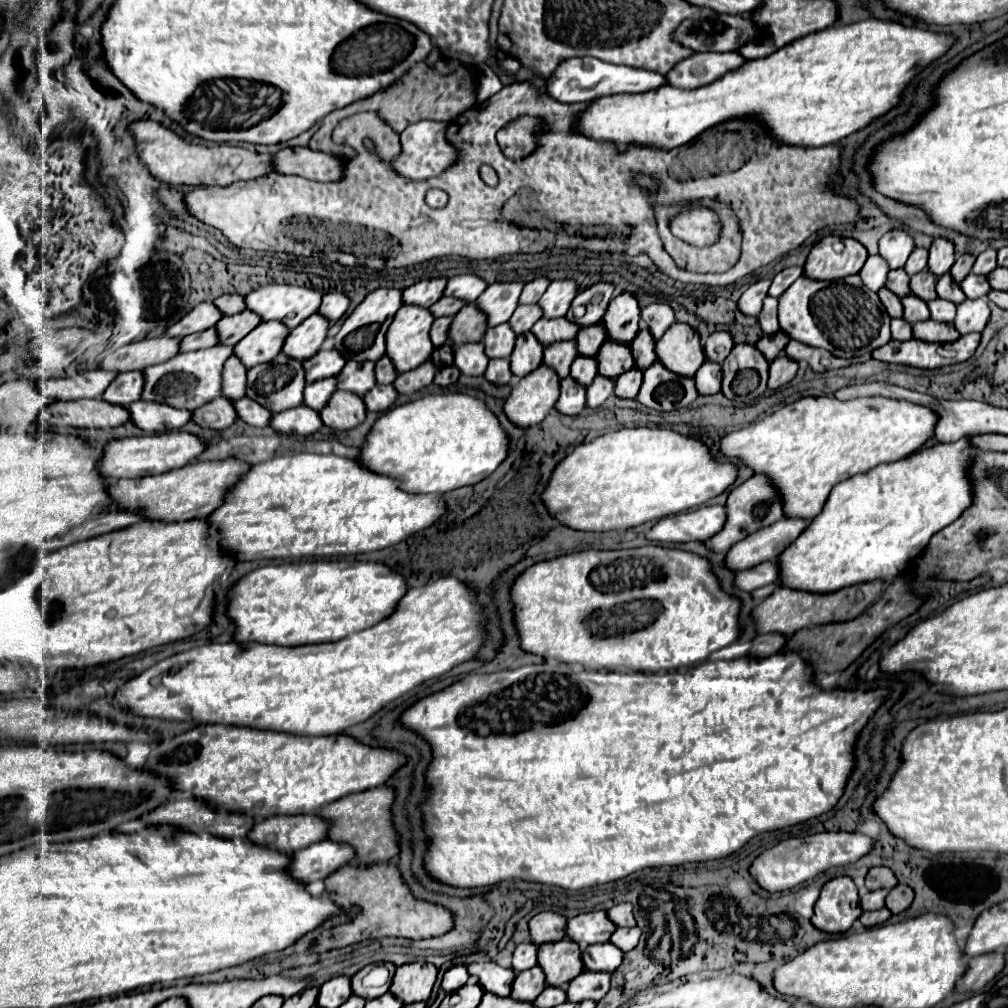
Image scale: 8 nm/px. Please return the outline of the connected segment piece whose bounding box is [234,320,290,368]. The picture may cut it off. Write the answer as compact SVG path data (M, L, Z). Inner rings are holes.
M262 322L256 330L252 330L236 344L234 354L246 364L246 368L268 362L282 352L288 330L290 328L282 322Z

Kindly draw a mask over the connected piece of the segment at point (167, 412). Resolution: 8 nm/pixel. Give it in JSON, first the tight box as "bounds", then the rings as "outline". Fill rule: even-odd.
{"bounds":[128,402,192,432],"outline":[[[132,402],[128,406],[132,414],[132,422],[146,430],[146,432],[168,432],[168,430],[178,430],[184,424],[190,422],[192,412],[188,410],[176,410],[172,406],[164,406],[160,402]]]}

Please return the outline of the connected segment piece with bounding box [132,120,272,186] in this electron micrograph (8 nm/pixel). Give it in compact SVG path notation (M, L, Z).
M144 120L136 122L132 126L138 148L142 150L142 160L146 162L148 170L162 182L168 184L190 184L190 186L228 186L240 180L254 180L266 174L272 174L268 170L268 158L272 158L270 152L254 152L242 146L230 146L230 144L196 144L178 134L172 128L162 126L160 122Z

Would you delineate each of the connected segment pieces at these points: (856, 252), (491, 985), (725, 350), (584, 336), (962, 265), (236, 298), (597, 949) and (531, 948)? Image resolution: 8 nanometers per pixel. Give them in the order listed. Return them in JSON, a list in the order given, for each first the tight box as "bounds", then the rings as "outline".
[{"bounds":[806,236,868,280],"outline":[[[834,236],[822,238],[810,252],[806,262],[806,276],[816,280],[838,280],[858,274],[868,258],[868,250],[854,238],[840,238],[844,248],[836,248]]]},{"bounds":[468,962,516,996],"outline":[[[480,962],[480,964],[470,964],[468,972],[478,976],[480,986],[492,994],[508,996],[512,990],[512,982],[516,978],[516,972],[512,968],[502,968],[496,962]]]},{"bounds":[704,330,734,364],"outline":[[[718,330],[718,332],[712,332],[708,342],[704,344],[704,354],[706,354],[708,360],[722,364],[724,358],[730,354],[732,346],[734,346],[734,340],[732,340],[730,332]]]},{"bounds":[576,322,608,356],"outline":[[[598,322],[596,326],[584,326],[584,328],[580,328],[580,332],[576,334],[578,352],[580,352],[582,356],[596,356],[606,338],[608,338],[608,336],[604,334],[604,324],[602,324],[602,322]]]},{"bounds":[950,254,976,282],"outline":[[[962,254],[962,256],[954,262],[954,266],[950,268],[950,274],[954,276],[956,282],[964,280],[964,278],[970,274],[970,270],[972,270],[972,262],[974,262],[974,260],[976,260],[974,254]]]},{"bounds":[214,294,246,316],"outline":[[[224,294],[224,296],[216,298],[214,304],[220,308],[220,312],[222,312],[224,316],[238,314],[238,312],[246,310],[246,306],[244,306],[244,296],[240,296],[240,294]]]},{"bounds":[582,942,624,972],"outline":[[[612,942],[592,944],[582,950],[582,960],[584,960],[586,970],[614,972],[622,964],[624,952],[618,950],[618,946],[612,946]]]},{"bounds":[512,942,538,972],"outline":[[[532,942],[520,944],[514,950],[514,956],[512,956],[512,968],[516,972],[522,972],[522,970],[528,970],[528,968],[536,966],[536,954],[538,954],[538,946],[536,944],[532,944]]]}]

